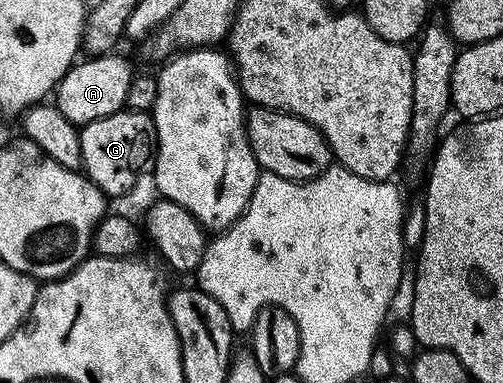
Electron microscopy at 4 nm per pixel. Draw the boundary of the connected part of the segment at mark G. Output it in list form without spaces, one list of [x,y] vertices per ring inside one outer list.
[[[150,111],[147,112],[114,112],[109,118],[97,118],[97,122],[89,122],[79,128],[79,141],[81,142],[81,168],[86,177],[98,188],[98,191],[105,197],[123,196],[139,180],[143,171],[152,167],[157,141],[155,138],[155,118]]]

